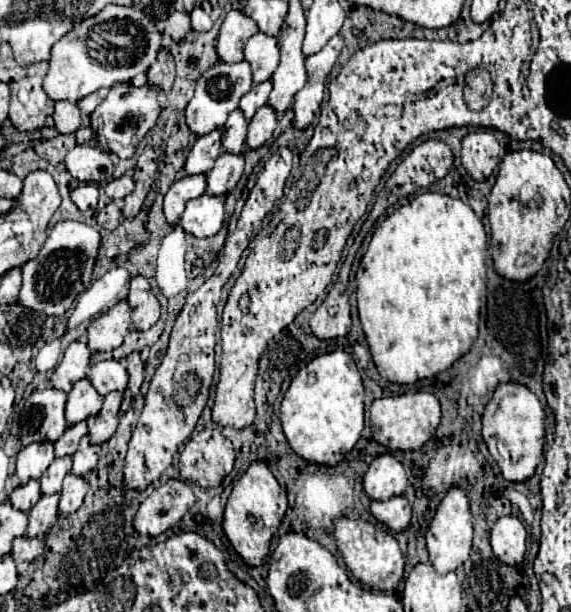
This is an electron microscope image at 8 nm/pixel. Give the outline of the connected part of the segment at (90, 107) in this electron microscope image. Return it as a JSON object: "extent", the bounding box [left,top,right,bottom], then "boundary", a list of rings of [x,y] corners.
{"extent":[78,89,108,115],"boundary":[[[100,89],[100,91],[94,91],[94,93],[90,93],[90,95],[86,95],[84,99],[80,99],[78,101],[78,107],[86,113],[86,115],[90,115],[100,103],[102,103],[102,99],[106,97],[106,93],[108,93],[108,89]]]}

